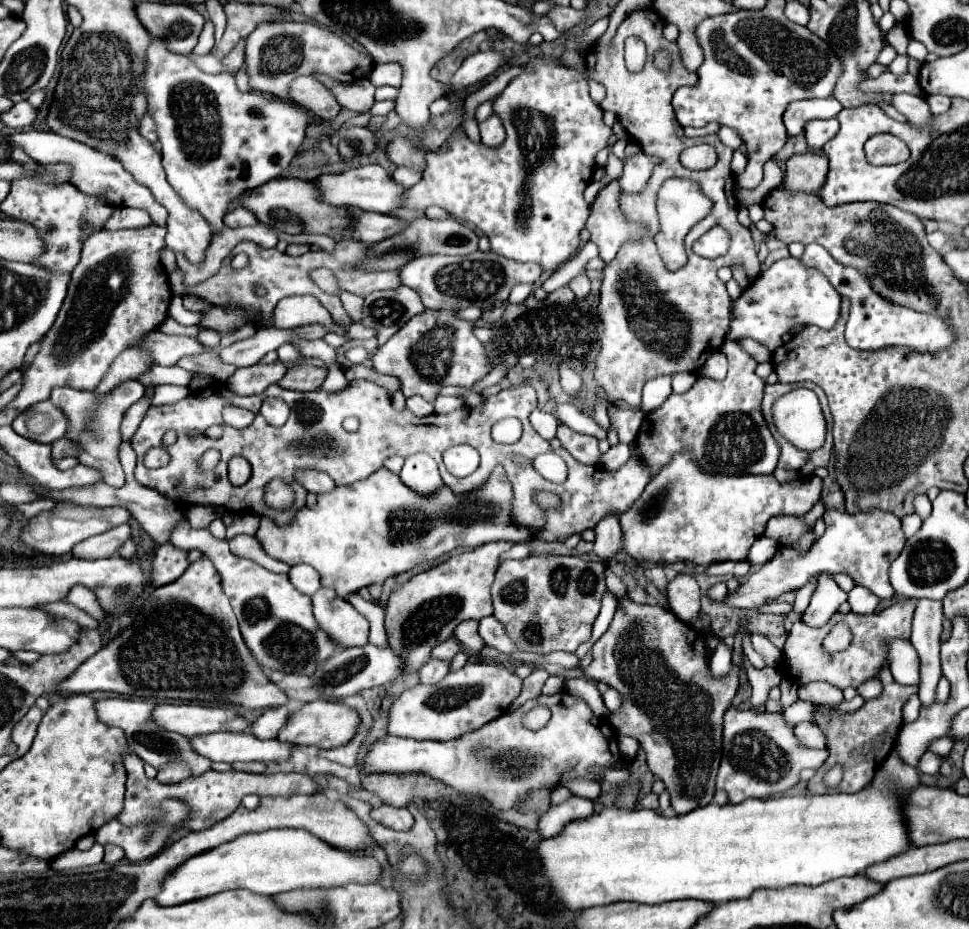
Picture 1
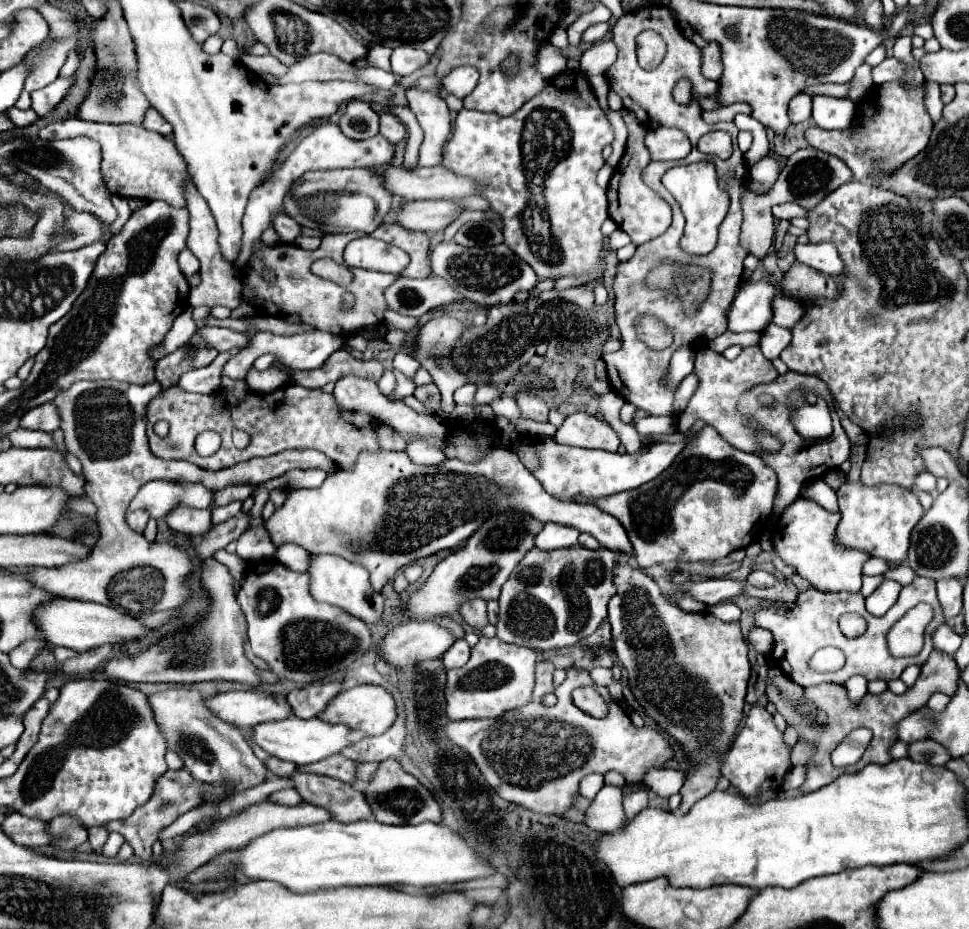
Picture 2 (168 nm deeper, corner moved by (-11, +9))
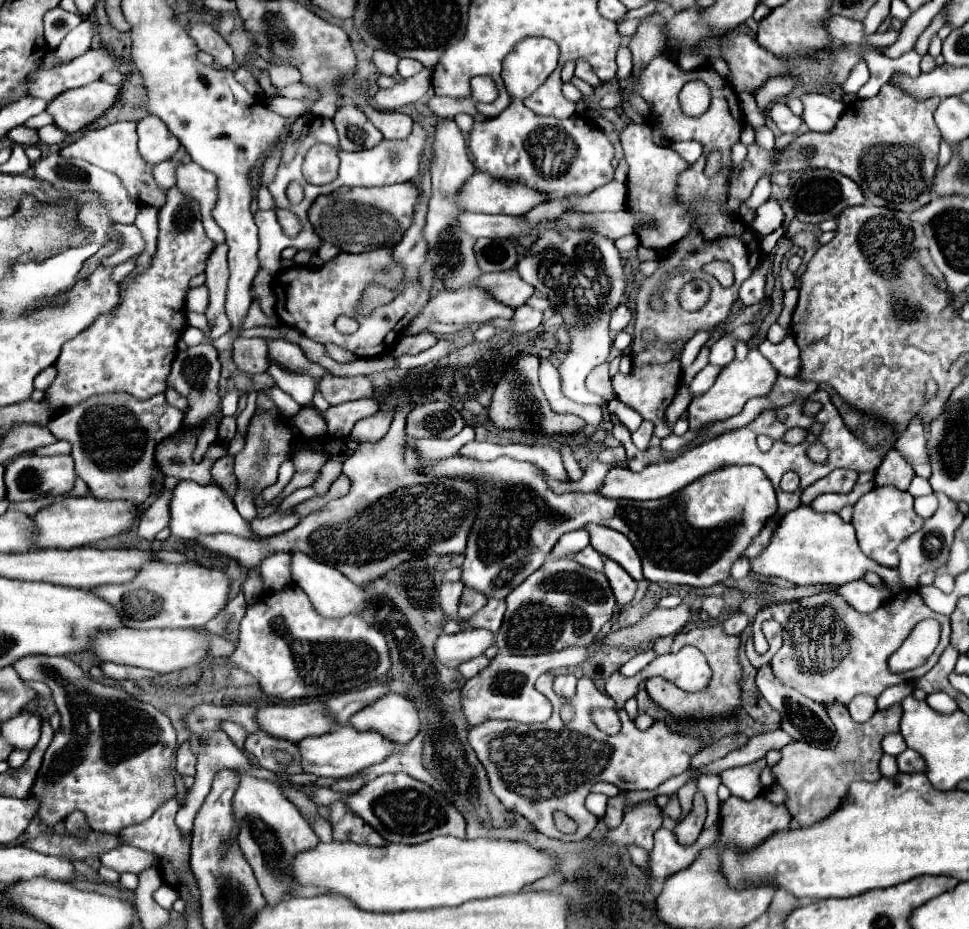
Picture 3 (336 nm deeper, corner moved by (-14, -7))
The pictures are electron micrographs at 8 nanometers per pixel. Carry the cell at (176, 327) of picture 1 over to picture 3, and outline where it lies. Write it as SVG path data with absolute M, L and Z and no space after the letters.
M326 344L325 348L327 350L328 356L331 356L331 358L339 363L348 363L357 359L357 357L351 352L341 347L335 346L334 344Z

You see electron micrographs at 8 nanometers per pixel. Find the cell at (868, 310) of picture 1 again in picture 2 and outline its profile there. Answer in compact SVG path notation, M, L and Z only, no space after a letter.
M818 242L818 244L798 244L796 258L814 270L824 274L844 274L844 262L836 252L836 244L832 242Z

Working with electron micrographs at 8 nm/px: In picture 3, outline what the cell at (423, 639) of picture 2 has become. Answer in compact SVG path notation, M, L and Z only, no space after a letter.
M469 628L457 634L441 634L435 642L435 652L445 666L455 668L471 658L481 656L493 644L493 640L495 634L487 632L485 628Z

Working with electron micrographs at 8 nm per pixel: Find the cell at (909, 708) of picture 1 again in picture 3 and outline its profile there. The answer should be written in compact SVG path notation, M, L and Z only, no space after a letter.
M889 734L883 738L883 752L891 754L891 756L899 756L903 750L907 748L905 740L901 734Z

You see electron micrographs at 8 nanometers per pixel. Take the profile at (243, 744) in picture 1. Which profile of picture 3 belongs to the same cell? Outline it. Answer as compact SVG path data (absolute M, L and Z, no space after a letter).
M345 724L345 726L339 726L335 732L327 732L327 736L309 736L309 738L301 740L299 748L303 754L301 766L305 768L307 774L347 778L347 776L359 774L361 770L365 770L373 764L383 762L387 756L397 752L401 748L401 744L395 744L395 742L383 738L379 732L373 732L373 730L359 732L351 724Z

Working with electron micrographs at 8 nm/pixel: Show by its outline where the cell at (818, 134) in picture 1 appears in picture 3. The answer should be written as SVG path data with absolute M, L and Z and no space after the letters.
M803 92L799 98L803 102L801 118L809 126L809 130L815 132L833 130L835 122L845 110L845 104L841 100L835 100L821 92Z

